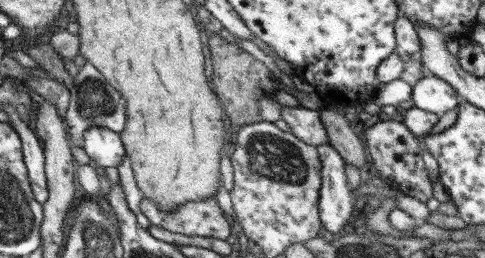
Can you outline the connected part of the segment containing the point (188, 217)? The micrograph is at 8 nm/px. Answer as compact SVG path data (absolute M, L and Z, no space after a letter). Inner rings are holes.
M142 199L138 208L147 217L150 225L157 225L171 233L223 240L230 235L230 222L223 218L214 199L189 201L169 211L159 209L153 201Z

